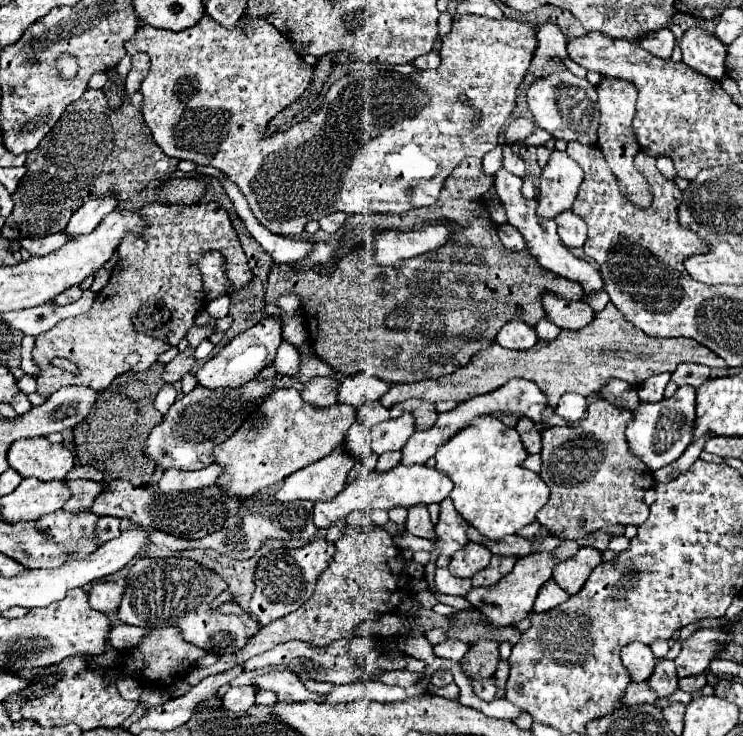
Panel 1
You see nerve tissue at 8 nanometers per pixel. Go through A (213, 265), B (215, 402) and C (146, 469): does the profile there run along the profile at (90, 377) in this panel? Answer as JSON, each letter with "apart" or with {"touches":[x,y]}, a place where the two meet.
{"A":{"touches":[200,273]},"B":"apart","C":{"touches":[127,372]}}

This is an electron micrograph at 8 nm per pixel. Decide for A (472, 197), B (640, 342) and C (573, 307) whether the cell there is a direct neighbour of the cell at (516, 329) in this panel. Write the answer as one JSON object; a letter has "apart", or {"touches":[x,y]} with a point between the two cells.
{"A":{"touches":[511,319]},"B":{"touches":[515,349]},"C":"apart"}

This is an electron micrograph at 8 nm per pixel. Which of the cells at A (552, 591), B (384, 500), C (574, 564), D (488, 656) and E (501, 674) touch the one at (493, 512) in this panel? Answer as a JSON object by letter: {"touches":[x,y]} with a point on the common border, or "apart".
{"A":"apart","B":{"touches":[449,477]},"C":"apart","D":"apart","E":"apart"}

